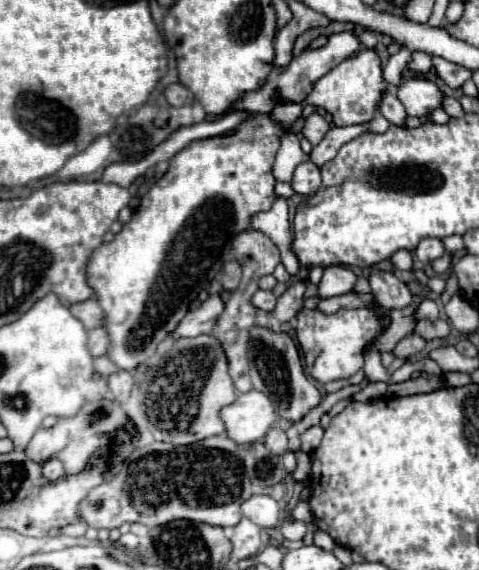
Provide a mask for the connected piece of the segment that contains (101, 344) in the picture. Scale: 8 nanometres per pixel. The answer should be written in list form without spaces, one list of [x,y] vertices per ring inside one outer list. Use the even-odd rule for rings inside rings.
[[[92,329],[92,331],[88,331],[88,347],[90,347],[92,357],[106,355],[108,347],[110,347],[108,331],[106,329]]]

